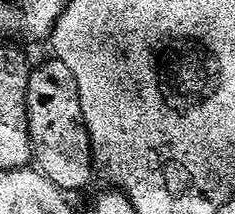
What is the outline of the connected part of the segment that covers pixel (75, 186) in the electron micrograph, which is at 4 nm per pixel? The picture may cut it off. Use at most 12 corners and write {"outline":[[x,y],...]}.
{"outline":[[60,58],[31,66],[31,153],[64,192],[86,184],[91,141]]}

